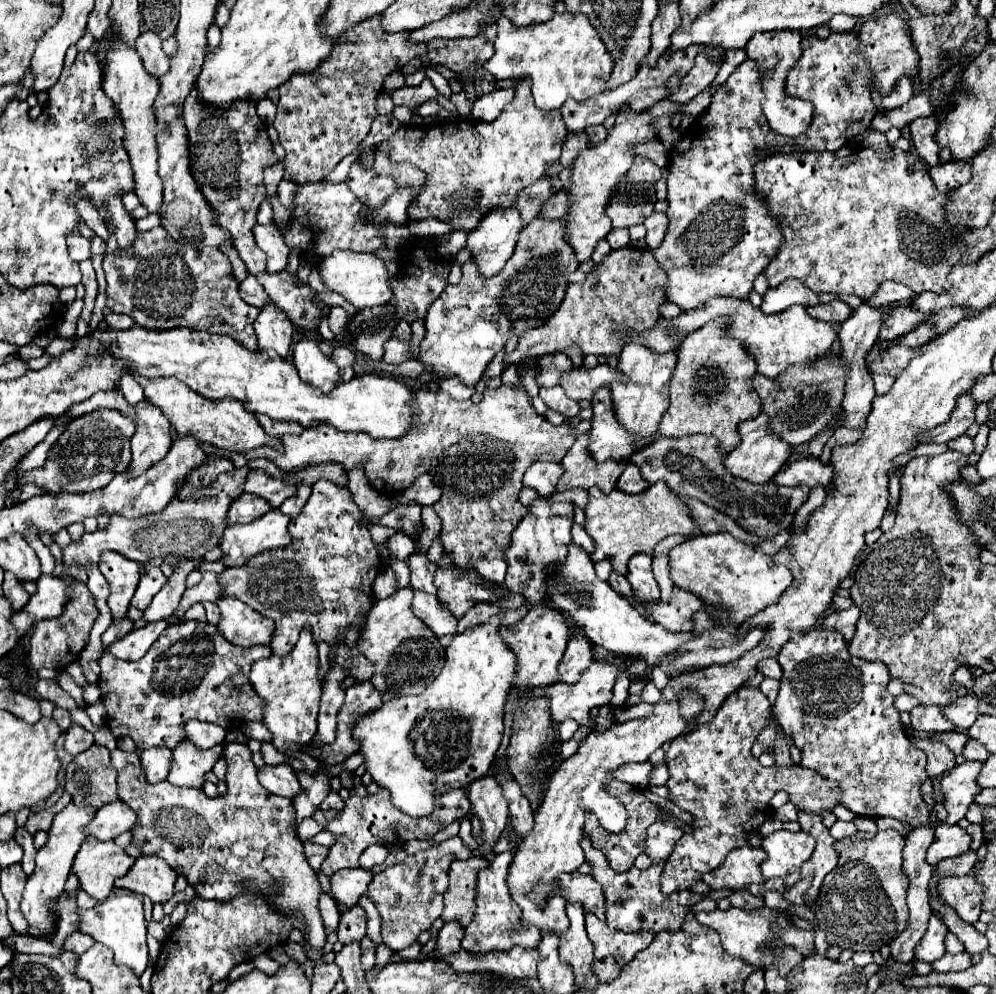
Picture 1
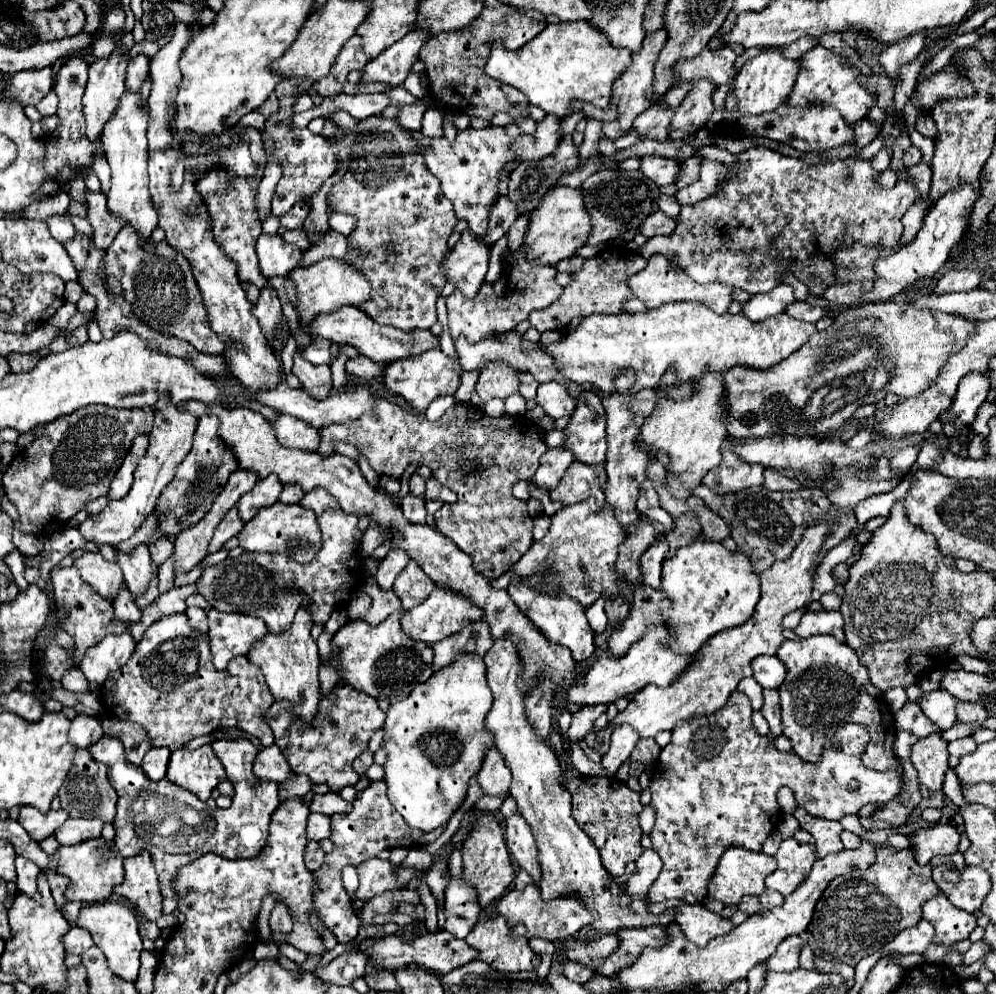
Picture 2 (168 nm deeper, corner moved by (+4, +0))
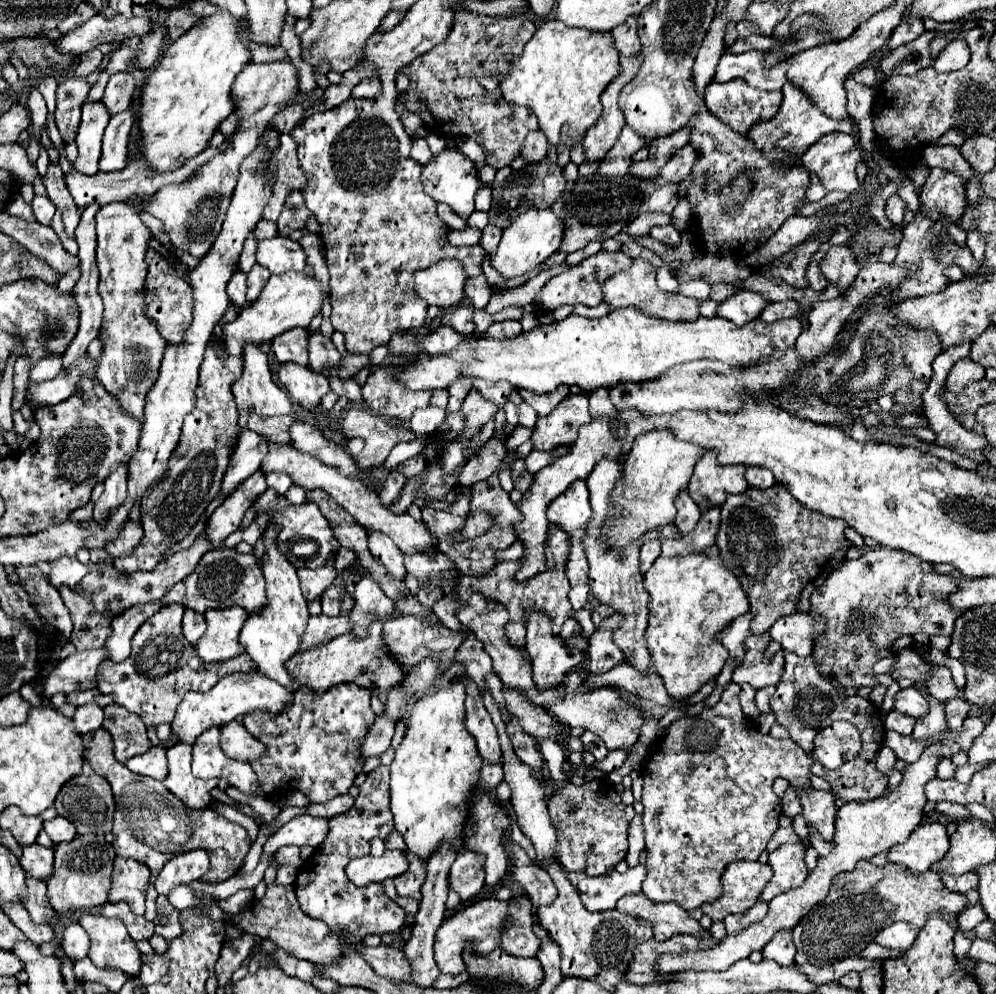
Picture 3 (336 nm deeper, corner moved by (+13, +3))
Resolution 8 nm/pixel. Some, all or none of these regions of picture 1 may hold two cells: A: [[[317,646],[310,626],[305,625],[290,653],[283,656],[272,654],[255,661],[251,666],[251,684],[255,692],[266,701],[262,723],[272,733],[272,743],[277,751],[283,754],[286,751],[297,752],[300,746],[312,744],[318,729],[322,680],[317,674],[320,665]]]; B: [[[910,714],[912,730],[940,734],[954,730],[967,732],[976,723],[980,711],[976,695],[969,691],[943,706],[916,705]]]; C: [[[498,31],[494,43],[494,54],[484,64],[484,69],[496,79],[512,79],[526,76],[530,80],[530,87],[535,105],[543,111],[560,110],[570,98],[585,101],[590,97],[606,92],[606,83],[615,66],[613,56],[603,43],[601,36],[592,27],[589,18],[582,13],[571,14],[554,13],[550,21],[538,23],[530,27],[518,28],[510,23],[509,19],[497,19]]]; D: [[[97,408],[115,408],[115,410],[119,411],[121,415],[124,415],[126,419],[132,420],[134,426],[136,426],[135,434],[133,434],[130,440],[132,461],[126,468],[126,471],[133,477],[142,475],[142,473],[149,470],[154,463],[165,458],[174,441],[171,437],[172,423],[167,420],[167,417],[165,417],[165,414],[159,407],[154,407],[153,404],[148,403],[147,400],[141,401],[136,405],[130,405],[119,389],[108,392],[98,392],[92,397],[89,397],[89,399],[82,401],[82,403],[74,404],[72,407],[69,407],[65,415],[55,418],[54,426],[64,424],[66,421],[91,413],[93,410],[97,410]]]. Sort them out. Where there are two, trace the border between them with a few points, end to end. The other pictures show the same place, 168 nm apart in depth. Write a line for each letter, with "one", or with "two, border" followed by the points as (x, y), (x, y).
A: one
B: two, border (941, 706), (941, 714), (956, 729)
C: one
D: one

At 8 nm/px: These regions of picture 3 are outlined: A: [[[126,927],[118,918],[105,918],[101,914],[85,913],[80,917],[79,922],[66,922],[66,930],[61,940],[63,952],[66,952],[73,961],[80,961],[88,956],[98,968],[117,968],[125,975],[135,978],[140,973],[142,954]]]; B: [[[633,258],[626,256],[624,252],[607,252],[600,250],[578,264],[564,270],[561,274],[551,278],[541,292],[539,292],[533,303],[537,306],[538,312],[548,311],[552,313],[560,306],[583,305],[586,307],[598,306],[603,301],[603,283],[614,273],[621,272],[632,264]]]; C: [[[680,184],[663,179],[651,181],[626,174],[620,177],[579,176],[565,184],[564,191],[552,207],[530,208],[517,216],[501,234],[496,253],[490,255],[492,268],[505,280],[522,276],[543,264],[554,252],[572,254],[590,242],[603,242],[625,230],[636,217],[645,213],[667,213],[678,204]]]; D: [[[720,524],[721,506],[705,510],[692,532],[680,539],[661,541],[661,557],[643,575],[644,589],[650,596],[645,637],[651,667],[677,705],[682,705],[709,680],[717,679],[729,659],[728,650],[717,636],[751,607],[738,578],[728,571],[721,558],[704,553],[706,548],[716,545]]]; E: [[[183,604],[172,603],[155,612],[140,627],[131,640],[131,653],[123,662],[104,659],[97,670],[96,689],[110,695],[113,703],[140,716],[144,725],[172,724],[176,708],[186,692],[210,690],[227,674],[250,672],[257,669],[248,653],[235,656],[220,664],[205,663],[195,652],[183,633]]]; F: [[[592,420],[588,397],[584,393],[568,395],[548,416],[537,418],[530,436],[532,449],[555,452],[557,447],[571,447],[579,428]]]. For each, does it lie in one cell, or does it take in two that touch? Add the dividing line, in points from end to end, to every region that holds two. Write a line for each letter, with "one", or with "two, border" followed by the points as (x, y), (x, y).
A: two, border (79, 922), (90, 942), (87, 955)
B: one
C: two, border (551, 207), (562, 220), (563, 225), (563, 236), (557, 251)
D: two, border (703, 553), (693, 552), (685, 555), (661, 557)
E: one
F: one

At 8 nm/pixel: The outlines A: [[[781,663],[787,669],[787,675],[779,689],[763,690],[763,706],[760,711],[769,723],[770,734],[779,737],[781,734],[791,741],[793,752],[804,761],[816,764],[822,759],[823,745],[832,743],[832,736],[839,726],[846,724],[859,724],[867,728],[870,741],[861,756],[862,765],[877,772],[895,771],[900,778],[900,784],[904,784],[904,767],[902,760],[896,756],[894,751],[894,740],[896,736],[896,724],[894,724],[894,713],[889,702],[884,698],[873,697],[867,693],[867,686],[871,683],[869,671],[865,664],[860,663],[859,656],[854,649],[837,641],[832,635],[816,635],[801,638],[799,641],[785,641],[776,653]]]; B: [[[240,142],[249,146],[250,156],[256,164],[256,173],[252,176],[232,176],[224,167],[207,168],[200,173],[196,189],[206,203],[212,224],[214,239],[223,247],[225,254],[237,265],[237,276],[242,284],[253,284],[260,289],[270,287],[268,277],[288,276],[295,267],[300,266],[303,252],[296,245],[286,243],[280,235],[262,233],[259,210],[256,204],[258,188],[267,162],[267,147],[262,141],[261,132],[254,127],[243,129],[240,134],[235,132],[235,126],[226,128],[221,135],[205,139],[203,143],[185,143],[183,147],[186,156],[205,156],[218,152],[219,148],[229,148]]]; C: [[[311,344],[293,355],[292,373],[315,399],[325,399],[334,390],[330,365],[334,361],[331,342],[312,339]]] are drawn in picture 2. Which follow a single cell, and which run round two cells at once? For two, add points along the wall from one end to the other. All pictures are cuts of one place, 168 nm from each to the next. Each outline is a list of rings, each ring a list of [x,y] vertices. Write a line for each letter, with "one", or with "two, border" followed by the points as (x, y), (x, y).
A: two, border (778, 690), (781, 712), (782, 733)
B: two, border (261, 232), (255, 239), (255, 253), (260, 272), (266, 278)
C: two, border (301, 349), (303, 356), (310, 362), (329, 365)

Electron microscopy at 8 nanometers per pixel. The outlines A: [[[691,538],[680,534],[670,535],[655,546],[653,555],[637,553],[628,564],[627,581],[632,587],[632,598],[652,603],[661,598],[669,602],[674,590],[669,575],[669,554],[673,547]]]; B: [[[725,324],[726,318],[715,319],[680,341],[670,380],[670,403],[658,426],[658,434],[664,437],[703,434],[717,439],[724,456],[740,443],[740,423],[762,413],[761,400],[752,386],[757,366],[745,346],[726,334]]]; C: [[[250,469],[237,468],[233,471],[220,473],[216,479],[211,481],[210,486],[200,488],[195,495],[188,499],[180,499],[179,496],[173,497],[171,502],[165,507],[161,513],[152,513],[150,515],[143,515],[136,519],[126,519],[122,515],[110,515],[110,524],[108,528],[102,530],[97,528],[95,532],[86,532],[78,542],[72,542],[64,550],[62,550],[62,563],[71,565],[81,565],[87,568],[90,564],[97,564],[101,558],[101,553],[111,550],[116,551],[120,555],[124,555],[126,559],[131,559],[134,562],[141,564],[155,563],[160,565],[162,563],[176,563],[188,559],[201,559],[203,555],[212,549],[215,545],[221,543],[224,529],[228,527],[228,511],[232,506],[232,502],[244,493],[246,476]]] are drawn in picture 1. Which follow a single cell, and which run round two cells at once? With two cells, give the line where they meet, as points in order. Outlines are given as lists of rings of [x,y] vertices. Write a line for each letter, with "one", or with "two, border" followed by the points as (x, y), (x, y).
A: two, border (652, 556), (651, 572), (658, 585), (660, 597)
B: one
C: one

